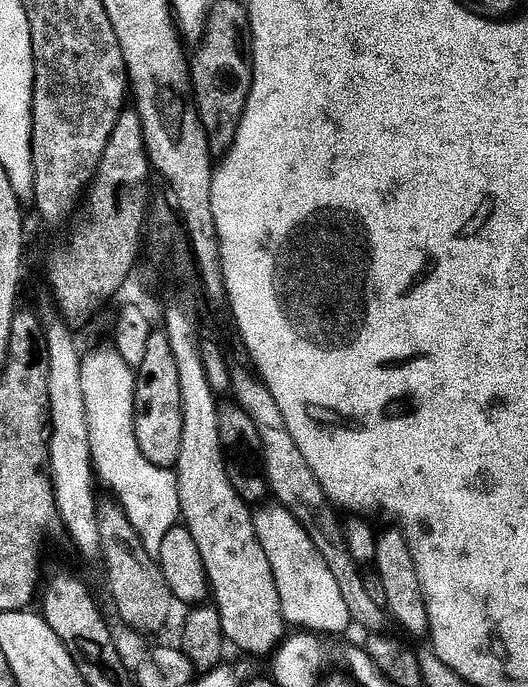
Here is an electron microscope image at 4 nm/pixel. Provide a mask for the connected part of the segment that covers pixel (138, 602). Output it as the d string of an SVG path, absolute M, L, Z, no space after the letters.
M109 498L98 505L98 529L101 534L102 566L108 575L107 595L118 604L120 624L136 634L160 632L172 616L174 597L159 563L144 545L144 540L131 524L119 501Z

